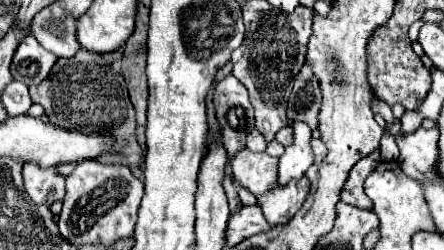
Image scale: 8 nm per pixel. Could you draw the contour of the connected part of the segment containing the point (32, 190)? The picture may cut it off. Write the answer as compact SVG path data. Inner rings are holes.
M25 163L21 173L23 173L23 187L37 205L49 207L51 203L63 199L63 195L65 195L63 181L65 179L61 175L57 175L53 167L41 169L33 163Z

